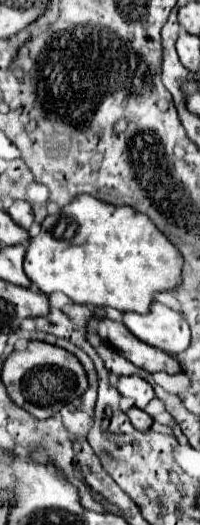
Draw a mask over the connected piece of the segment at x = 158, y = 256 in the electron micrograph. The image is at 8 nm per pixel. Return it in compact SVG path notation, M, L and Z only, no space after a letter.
M78 195L68 205L60 207L58 213L48 215L36 237L30 237L26 259L24 259L24 273L26 277L46 295L54 291L66 293L74 303L94 305L94 307L114 307L118 311L136 311L146 313L152 303L152 295L156 291L176 289L182 269L182 255L178 249L156 229L148 215L134 211L132 207L116 207L108 205L92 195Z

